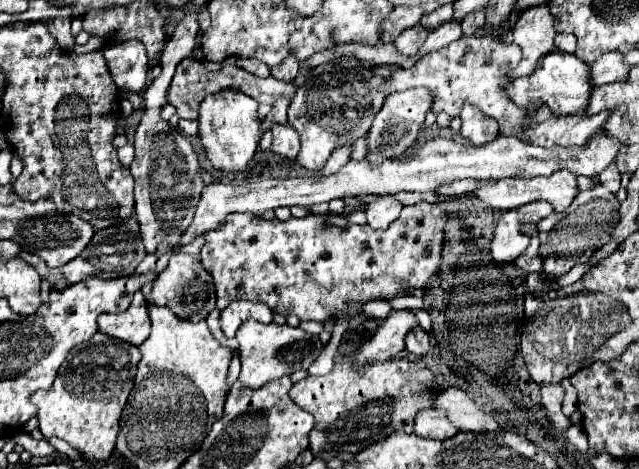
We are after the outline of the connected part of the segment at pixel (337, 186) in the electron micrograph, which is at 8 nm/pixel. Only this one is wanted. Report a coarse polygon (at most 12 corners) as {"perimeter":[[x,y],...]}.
{"perimeter":[[430,140],[336,174],[208,184],[182,244],[232,212],[320,208],[354,194],[436,192],[462,178],[598,176],[616,140],[540,148]]}

